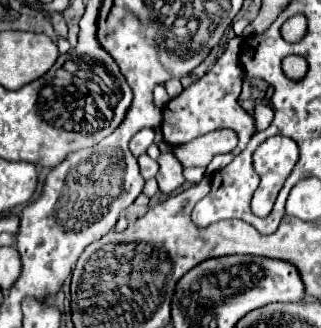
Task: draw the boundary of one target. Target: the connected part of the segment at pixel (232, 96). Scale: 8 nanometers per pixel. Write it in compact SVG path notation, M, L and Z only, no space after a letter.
M241 37L231 39L223 54L213 64L213 68L203 78L199 78L189 88L185 88L177 98L169 100L169 104L163 108L161 132L163 132L163 140L167 144L171 144L171 146L189 142L189 140L199 138L199 136L203 136L207 132L213 132L217 128L231 128L231 130L237 132L237 138L239 138L237 148L233 152L229 152L229 154L217 154L211 160L209 168L207 168L209 176L215 174L217 170L221 170L223 166L227 166L247 146L247 142L251 140L253 130L255 130L253 116L247 114L237 104L239 92L241 92L241 84L243 84L243 68L241 68L239 63L241 44L243 44Z

